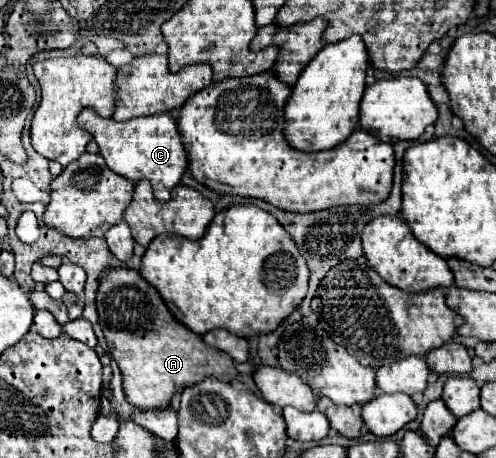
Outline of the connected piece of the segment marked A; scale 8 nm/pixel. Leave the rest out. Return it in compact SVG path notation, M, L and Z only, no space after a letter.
M126 267L104 273L98 295L98 317L112 357L122 371L126 399L140 411L166 409L176 391L200 383L206 377L234 381L238 371L234 361L218 349L206 345L200 335L174 319L160 293L144 277Z

